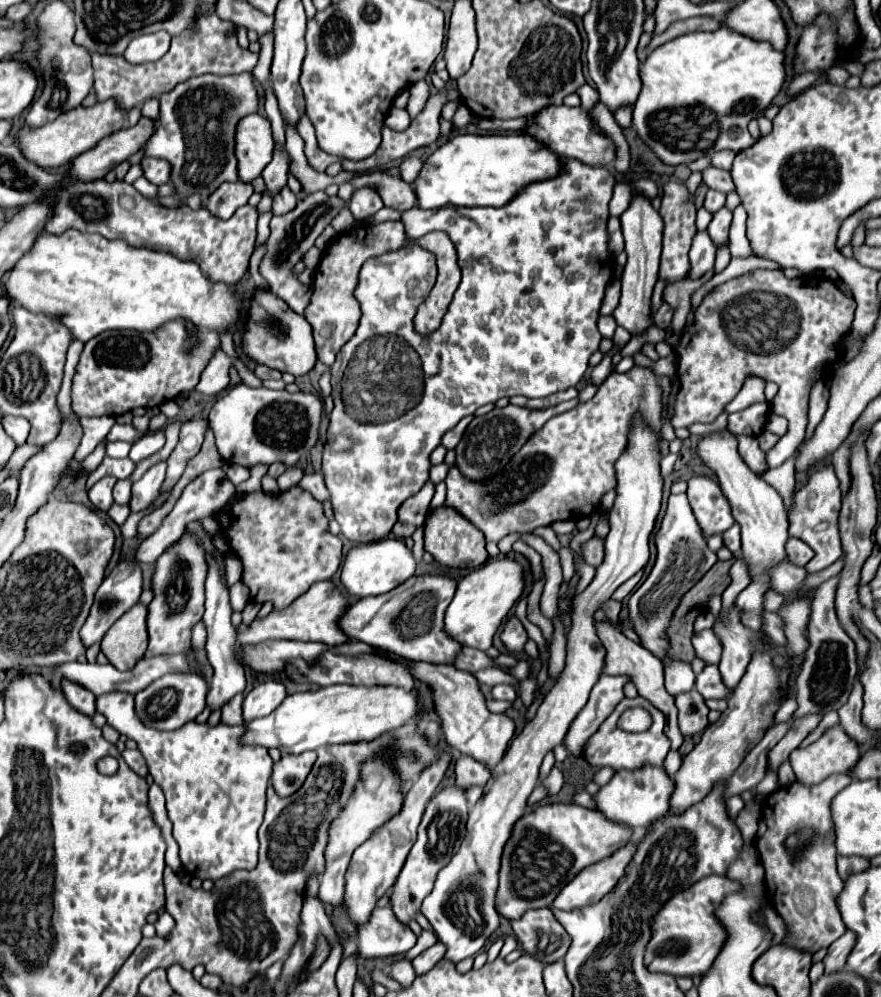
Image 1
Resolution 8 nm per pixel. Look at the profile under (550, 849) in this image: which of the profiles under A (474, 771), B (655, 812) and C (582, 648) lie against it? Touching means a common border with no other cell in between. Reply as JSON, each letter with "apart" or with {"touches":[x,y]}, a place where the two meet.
{"A":"apart","B":{"touches":[616,822]},"C":{"touches":[500,864]}}

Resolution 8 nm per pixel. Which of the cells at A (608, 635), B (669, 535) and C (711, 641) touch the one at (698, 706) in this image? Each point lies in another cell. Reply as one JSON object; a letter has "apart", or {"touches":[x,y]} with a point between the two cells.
{"A":{"touches":[677,717]},"B":{"touches":[684,692]},"C":"apart"}

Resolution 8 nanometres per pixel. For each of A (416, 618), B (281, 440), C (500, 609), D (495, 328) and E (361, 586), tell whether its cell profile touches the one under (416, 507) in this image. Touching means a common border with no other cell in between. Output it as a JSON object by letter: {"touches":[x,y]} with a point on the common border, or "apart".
{"A":"apart","B":"apart","C":"apart","D":{"touches":[401,505]},"E":{"touches":[397,537]}}

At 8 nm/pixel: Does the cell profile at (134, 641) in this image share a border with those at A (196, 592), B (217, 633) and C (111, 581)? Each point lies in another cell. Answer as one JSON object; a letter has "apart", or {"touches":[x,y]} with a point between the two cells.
{"A":{"touches":[146,630]},"B":"apart","C":{"touches":[116,620]}}

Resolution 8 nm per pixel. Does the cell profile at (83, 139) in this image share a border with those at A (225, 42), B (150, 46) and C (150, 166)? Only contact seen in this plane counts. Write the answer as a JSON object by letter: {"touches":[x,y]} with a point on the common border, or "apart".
{"A":{"touches":[116,103]},"B":"apart","C":"apart"}

